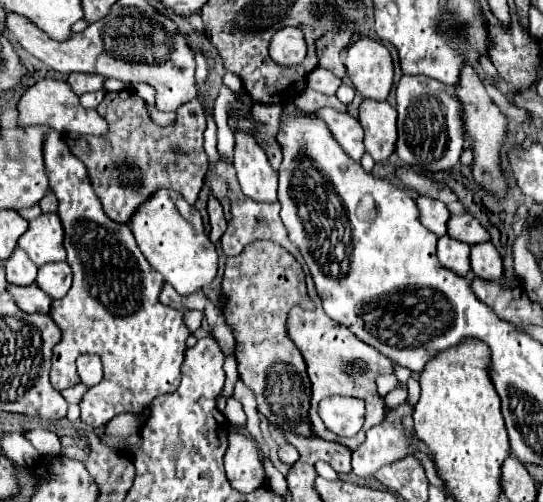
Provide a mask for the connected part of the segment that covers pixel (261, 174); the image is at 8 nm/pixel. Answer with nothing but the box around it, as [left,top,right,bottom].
[233,135,277,203]

